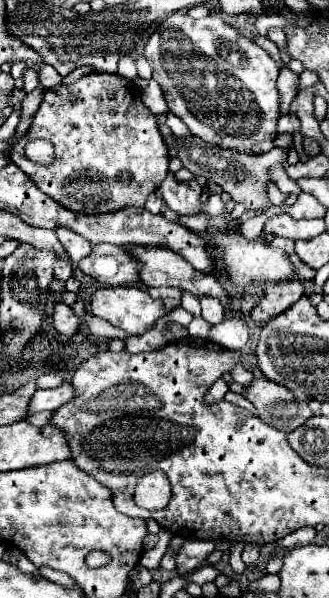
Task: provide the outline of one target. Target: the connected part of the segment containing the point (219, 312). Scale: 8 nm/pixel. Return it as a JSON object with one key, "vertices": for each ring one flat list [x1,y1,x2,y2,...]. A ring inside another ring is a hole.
{"vertices":[[199,296,199,302,201,302,201,316,207,320,207,322,211,322,211,324,219,324,225,316,223,316,223,306,217,302,217,300,213,300,211,296,207,296,207,300,205,300,205,296]]}

